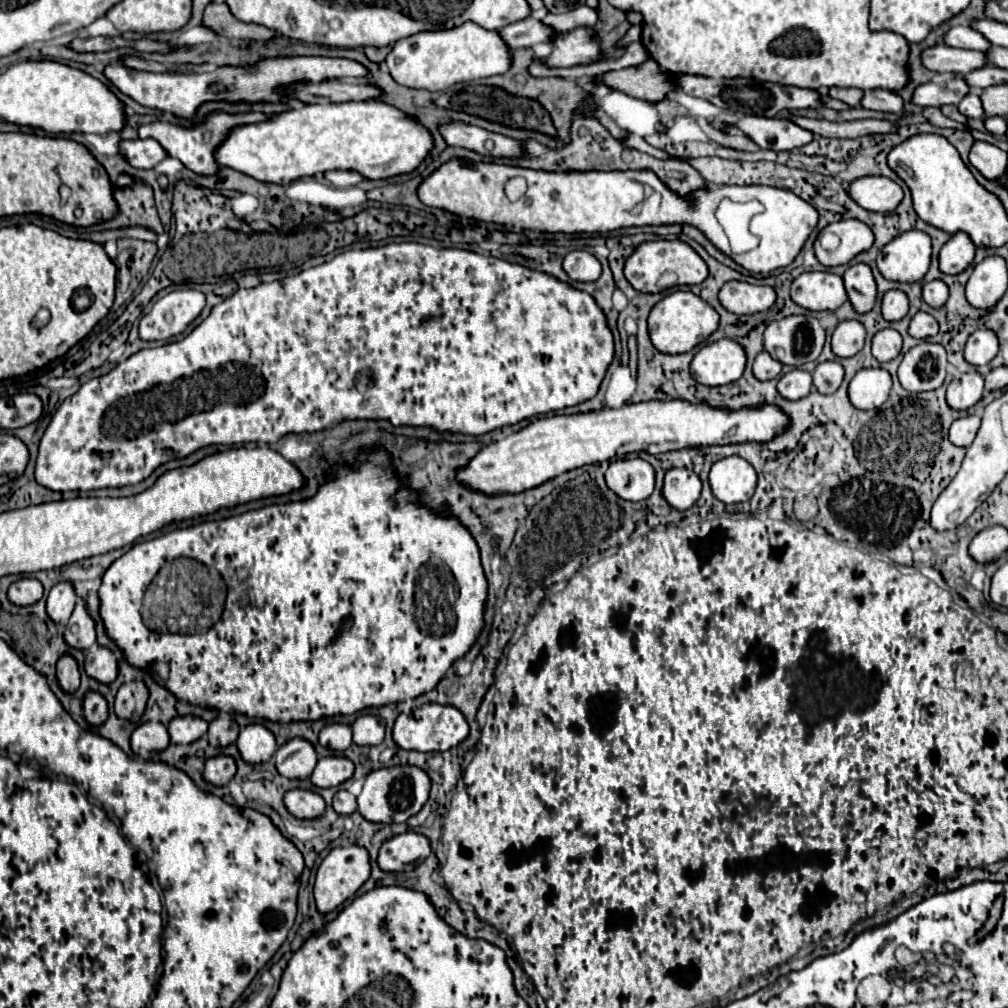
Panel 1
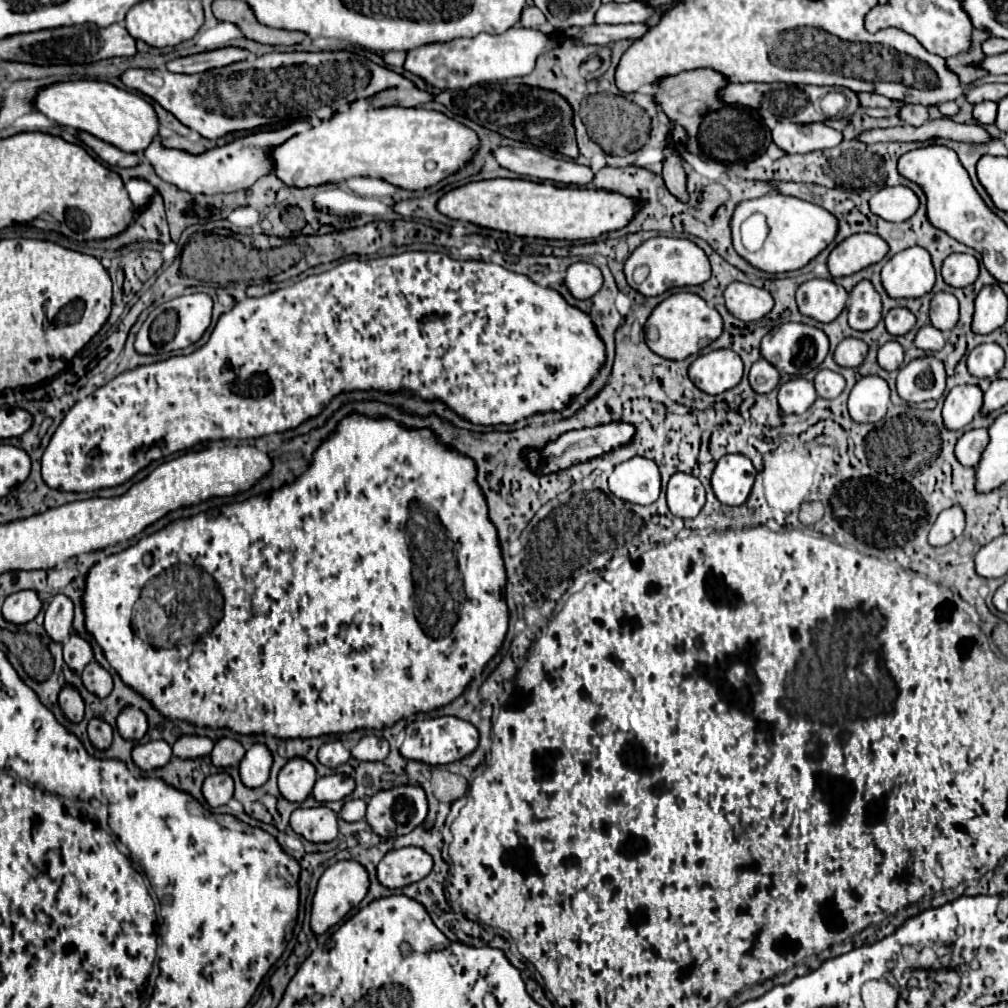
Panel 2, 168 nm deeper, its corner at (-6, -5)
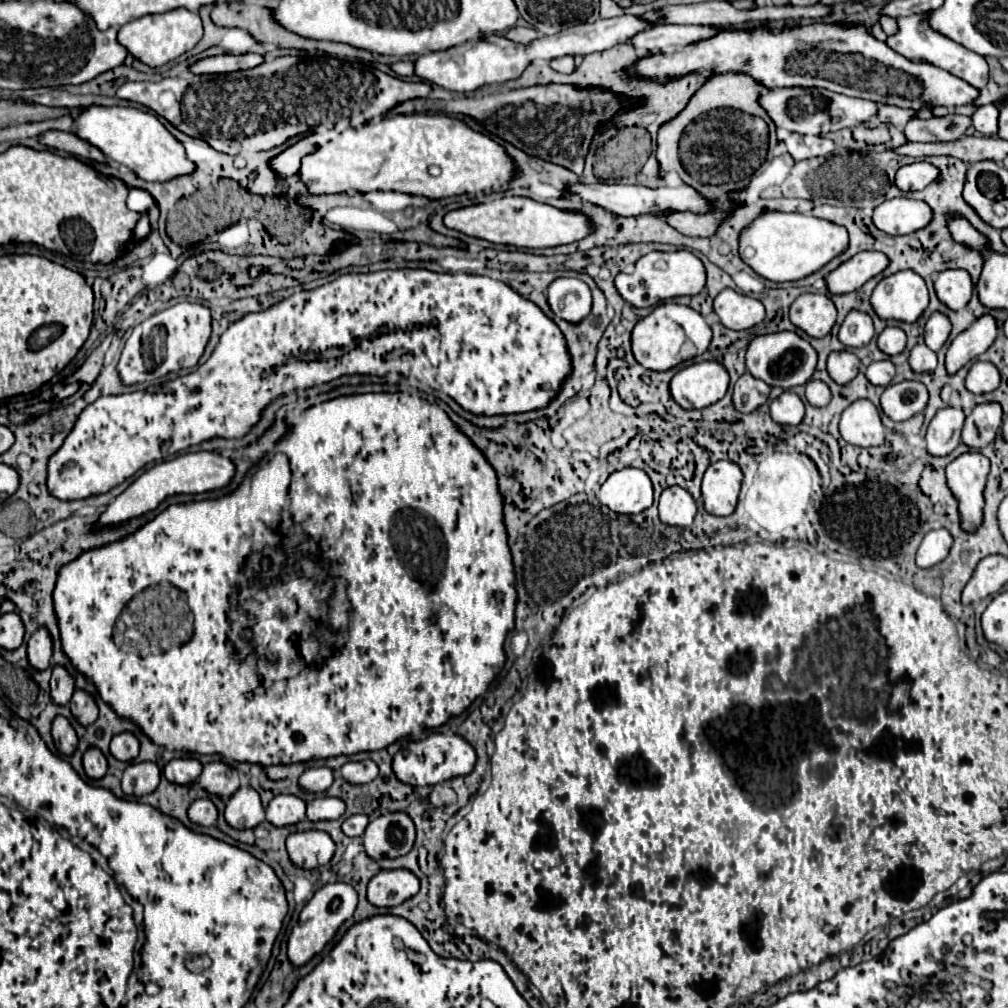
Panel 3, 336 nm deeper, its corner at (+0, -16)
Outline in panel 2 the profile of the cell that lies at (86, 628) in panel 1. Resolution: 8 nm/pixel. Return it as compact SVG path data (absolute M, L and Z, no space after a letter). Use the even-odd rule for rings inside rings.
M70 633L64 641L64 661L72 671L82 673L82 669L92 661L92 647L76 633Z

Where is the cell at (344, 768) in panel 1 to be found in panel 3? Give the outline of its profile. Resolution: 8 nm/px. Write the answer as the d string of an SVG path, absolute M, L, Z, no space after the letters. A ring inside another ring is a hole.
M322 796L322 798L314 798L308 802L308 810L306 816L310 820L336 820L344 814L346 804L340 798L332 798L332 796Z

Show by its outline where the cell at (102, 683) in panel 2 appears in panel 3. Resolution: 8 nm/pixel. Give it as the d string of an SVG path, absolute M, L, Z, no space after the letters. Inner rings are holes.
M76 690L72 700L70 700L70 710L72 714L78 718L78 722L82 726L88 726L96 720L98 716L98 706L96 706L96 700L90 692L86 690Z

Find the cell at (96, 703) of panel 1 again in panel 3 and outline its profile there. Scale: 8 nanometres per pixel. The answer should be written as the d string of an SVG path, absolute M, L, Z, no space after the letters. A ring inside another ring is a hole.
M88 748L82 756L82 762L84 762L84 770L90 778L102 778L108 770L106 758L104 758L102 750L98 750L98 748Z

